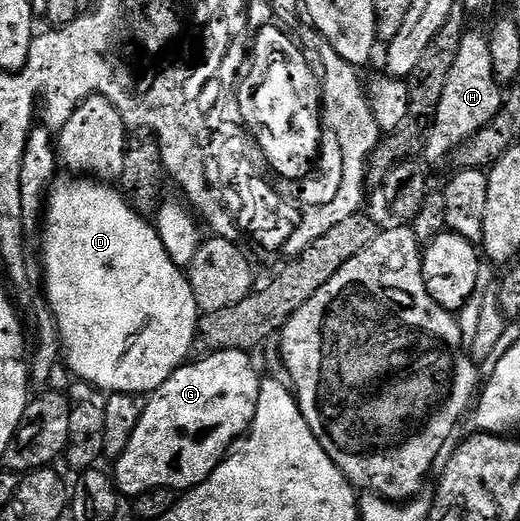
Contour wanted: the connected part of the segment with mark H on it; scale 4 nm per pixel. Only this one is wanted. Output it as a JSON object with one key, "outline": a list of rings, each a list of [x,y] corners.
{"outline":[[[464,33],[461,48],[457,48],[457,60],[449,68],[449,80],[445,80],[445,92],[441,92],[441,104],[437,104],[435,118],[423,140],[421,158],[424,163],[443,162],[452,157],[455,149],[469,136],[473,136],[503,107],[504,91],[501,83],[495,78],[491,44],[486,33]]]}

